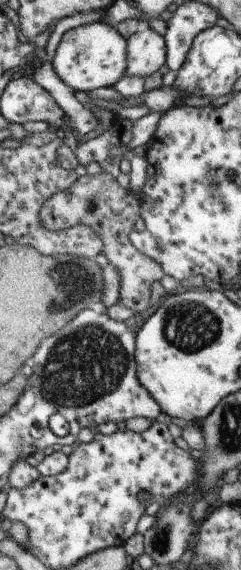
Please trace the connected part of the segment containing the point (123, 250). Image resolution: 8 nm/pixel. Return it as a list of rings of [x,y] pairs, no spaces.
[[[106,171],[99,174],[79,177],[70,187],[49,197],[39,209],[40,223],[47,229],[62,228],[77,224],[88,224],[100,235],[103,249],[100,254],[108,259],[120,276],[119,302],[135,312],[143,312],[150,307],[150,291],[154,282],[163,277],[163,271],[149,258],[144,258],[130,243],[128,237],[140,222],[141,203],[130,189],[124,189],[116,178]]]

